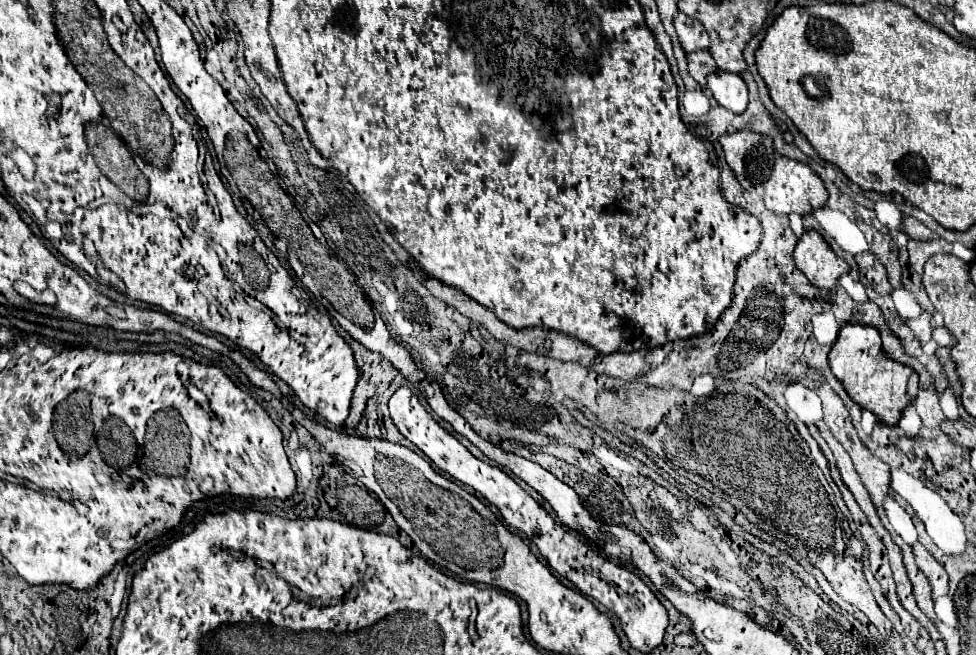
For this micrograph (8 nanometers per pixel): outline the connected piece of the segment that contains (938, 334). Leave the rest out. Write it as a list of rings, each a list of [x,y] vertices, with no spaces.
[[[945,327],[935,328],[933,330],[932,339],[940,346],[951,348],[955,345],[954,337]]]

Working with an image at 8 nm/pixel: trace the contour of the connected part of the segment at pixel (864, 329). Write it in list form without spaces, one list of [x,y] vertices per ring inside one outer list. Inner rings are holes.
[[[846,323],[840,329],[840,337],[830,351],[830,367],[852,401],[878,415],[886,425],[898,425],[904,407],[910,405],[918,393],[918,373],[912,367],[892,361],[882,349],[878,329],[870,325]]]

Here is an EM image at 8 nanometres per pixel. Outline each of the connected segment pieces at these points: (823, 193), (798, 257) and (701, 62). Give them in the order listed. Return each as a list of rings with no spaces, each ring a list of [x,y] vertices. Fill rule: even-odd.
[[[778,157],[774,161],[772,177],[764,183],[764,203],[770,211],[780,213],[780,215],[788,215],[788,213],[808,215],[808,213],[824,207],[826,199],[828,199],[828,191],[824,187],[824,181],[808,165],[788,159],[788,157]]]
[[[814,229],[804,231],[804,235],[798,239],[794,261],[796,267],[810,279],[810,283],[824,289],[832,289],[838,283],[840,275],[850,271],[848,263],[836,257],[824,237]]]
[[[700,49],[700,51],[694,51],[694,53],[688,53],[688,69],[690,69],[690,75],[700,85],[704,85],[708,73],[712,73],[716,69],[712,53],[708,49]]]

